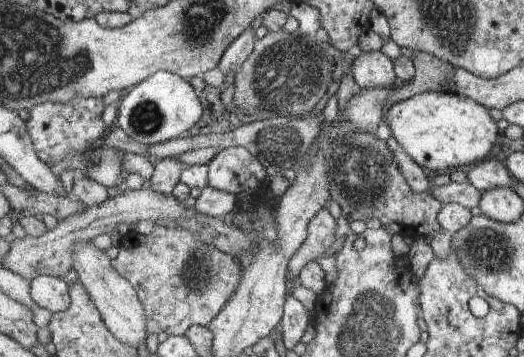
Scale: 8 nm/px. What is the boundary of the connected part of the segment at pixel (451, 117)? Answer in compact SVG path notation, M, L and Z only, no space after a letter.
M426 91L394 103L387 110L385 121L391 129L393 144L400 144L420 166L434 172L442 172L448 168L472 165L472 162L478 162L488 156L499 130L496 130L496 124L492 122L486 109L474 102L474 99L458 96L450 91Z

